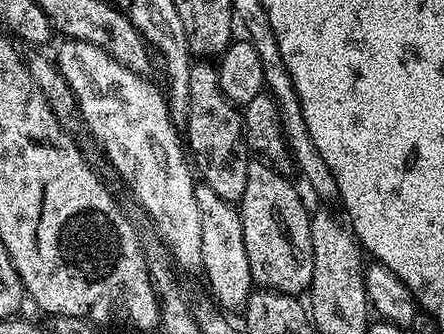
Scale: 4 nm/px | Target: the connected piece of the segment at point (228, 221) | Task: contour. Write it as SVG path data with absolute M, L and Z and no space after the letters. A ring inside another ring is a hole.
M202 183L196 184L194 198L201 216L202 274L222 310L242 310L255 284L245 252L244 229L241 227L238 208L232 202L221 199L212 188Z

